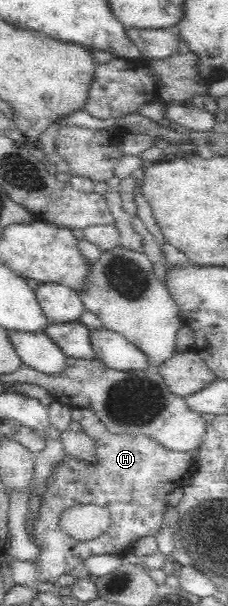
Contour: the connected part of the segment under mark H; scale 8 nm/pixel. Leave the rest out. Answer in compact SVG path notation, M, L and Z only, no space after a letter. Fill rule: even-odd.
M73 409L72 418L80 422L83 431L95 442L96 454L101 460L96 467L88 468L65 454L65 462L48 478L50 484L40 502L37 525L28 529L30 541L40 550L35 559L37 583L57 583L62 574L84 580L91 576L84 562L90 556L115 555L123 558L126 550L131 551L139 539L155 536L161 529L168 507L166 495L186 486L197 471L198 453L169 450L151 435L115 434L92 410ZM76 503L97 504L105 508L109 512L109 528L92 541L78 541L70 537L60 526L60 516Z

